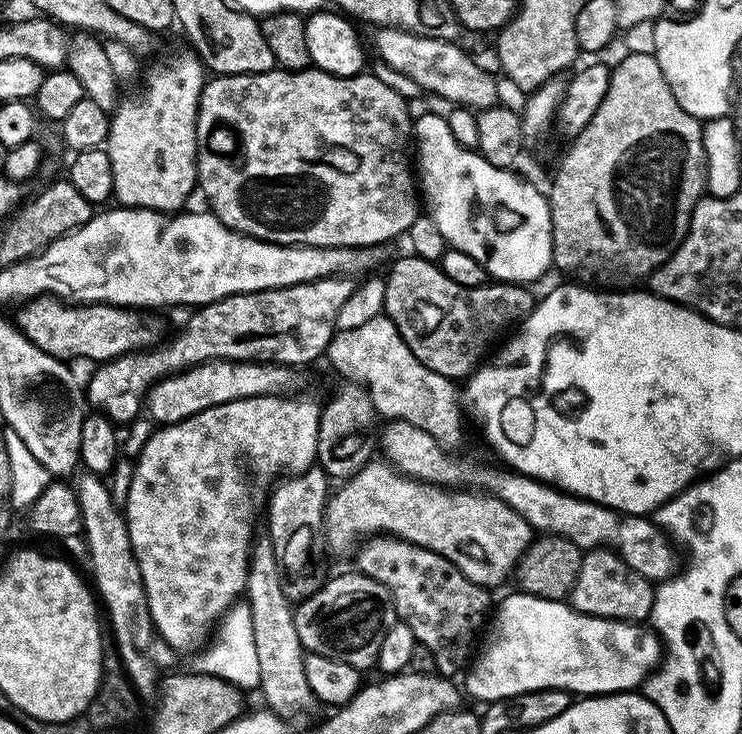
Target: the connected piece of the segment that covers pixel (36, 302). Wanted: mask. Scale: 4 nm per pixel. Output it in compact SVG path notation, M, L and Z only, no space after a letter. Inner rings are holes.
M45 294L21 303L17 308L20 309L17 310L16 317L14 316L14 323L21 334L46 354L65 362L71 361L71 356L81 356L84 360L96 360L95 362L116 360L128 352L142 352L157 347L162 340L160 324L152 317L155 315L130 308L117 308L115 304L73 304Z

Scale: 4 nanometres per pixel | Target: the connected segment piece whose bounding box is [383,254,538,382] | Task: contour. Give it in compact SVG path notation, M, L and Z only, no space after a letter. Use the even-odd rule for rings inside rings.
M407 255L398 257L388 276L383 277L383 315L398 326L398 334L402 334L418 362L453 382L471 376L493 351L492 343L524 321L538 303L537 297L532 297L533 289L523 284L485 282L473 288L458 286L433 261Z

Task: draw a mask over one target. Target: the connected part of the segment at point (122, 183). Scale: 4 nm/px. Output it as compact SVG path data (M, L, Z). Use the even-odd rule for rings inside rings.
M191 50L176 52L166 60L147 65L142 83L148 89L144 100L128 100L117 103L108 121L106 151L110 158L110 170L114 170L112 195L117 205L125 208L149 208L155 212L175 214L185 207L188 195L198 188L196 178L196 123L200 95L206 83L203 60Z

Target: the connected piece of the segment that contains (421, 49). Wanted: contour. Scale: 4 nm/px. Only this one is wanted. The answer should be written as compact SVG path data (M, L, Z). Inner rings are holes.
M377 27L376 32L376 52L380 55L379 59L387 68L398 70L400 74L406 74L425 93L433 92L436 96L441 96L444 100L449 100L449 105L461 108L471 108L479 110L482 108L492 108L498 103L496 96L496 80L480 64L475 64L462 49L459 43L451 40L439 40L438 38L426 38L413 32L404 32L401 28Z

